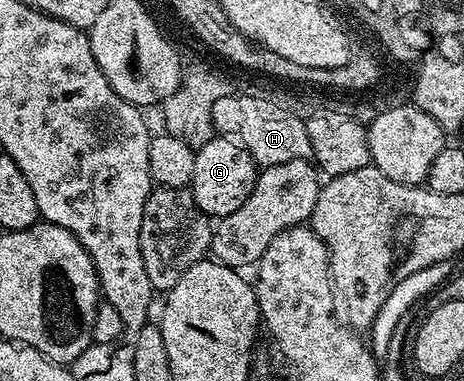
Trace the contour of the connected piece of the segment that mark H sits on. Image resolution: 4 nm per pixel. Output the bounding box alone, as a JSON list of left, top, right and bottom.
[212,92,312,167]

